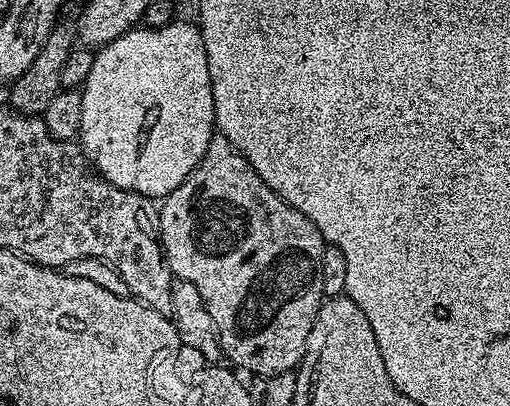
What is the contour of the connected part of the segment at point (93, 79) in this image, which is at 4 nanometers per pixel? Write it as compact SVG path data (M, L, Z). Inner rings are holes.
M171 23L156 27L152 31L131 31L120 35L114 41L109 41L105 47L97 50L92 71L86 84L81 86L82 106L80 107L80 144L91 165L98 171L99 177L105 177L108 183L120 187L124 191L136 191L147 195L165 195L176 191L180 183L200 163L202 153L208 151L208 143L212 136L212 102L210 99L210 76L208 75L208 55L202 49L202 34L196 31L193 24L178 25Z

